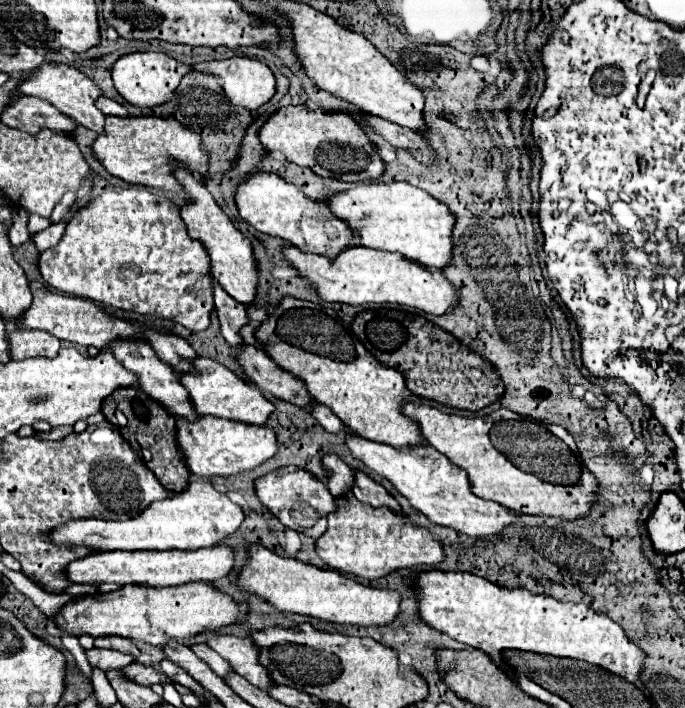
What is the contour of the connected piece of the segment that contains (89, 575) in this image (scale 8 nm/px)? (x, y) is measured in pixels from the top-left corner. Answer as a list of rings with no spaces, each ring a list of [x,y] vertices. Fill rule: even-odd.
[[[220,544],[212,548],[200,548],[200,550],[168,550],[168,552],[156,552],[156,550],[142,550],[142,552],[96,552],[90,556],[84,556],[76,562],[70,562],[64,568],[66,578],[72,584],[142,584],[142,586],[178,586],[186,582],[212,582],[222,576],[226,576],[232,570],[234,556],[232,548]]]

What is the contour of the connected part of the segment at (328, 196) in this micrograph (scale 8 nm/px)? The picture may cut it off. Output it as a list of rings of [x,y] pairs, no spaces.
[[[370,182],[344,192],[324,190],[322,202],[328,204],[328,208],[332,208],[332,214],[344,220],[352,232],[356,232],[356,236],[360,236],[362,246],[400,252],[408,260],[416,260],[426,268],[444,268],[450,264],[450,234],[454,216],[442,202],[408,182]]]

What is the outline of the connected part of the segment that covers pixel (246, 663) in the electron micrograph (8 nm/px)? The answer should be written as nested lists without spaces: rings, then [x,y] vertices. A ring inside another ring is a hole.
[[[212,634],[208,638],[208,646],[212,646],[214,652],[228,660],[232,670],[244,676],[250,684],[262,690],[272,684],[268,670],[258,664],[258,652],[250,638],[238,638],[232,634]]]

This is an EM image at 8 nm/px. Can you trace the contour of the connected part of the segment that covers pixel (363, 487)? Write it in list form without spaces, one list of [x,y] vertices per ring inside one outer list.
[[[356,472],[356,482],[354,482],[354,488],[352,488],[354,496],[362,502],[368,502],[372,504],[374,508],[378,506],[388,506],[388,508],[394,508],[398,506],[398,502],[380,486],[376,484],[372,478],[364,476],[362,472]]]

